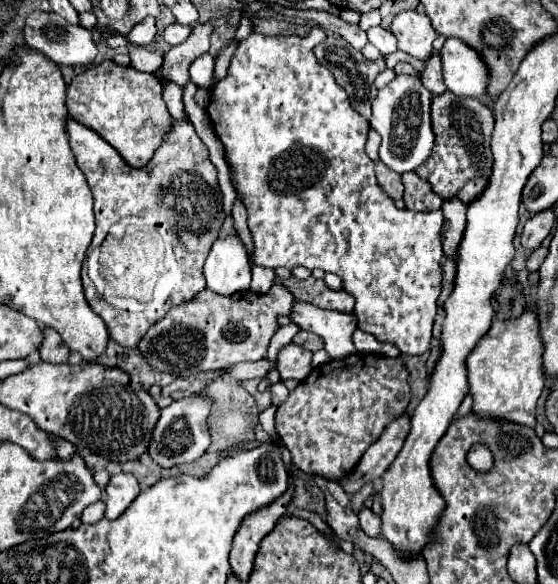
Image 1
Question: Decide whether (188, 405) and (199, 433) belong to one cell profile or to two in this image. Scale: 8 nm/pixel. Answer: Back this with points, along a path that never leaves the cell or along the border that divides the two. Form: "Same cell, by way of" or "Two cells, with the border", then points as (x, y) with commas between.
Same cell, by way of (192, 419)

